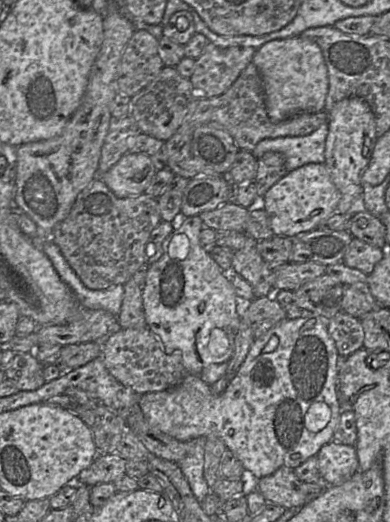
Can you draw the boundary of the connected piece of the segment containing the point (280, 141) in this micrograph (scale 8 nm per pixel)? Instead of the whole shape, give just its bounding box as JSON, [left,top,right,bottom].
[251,123,328,173]

